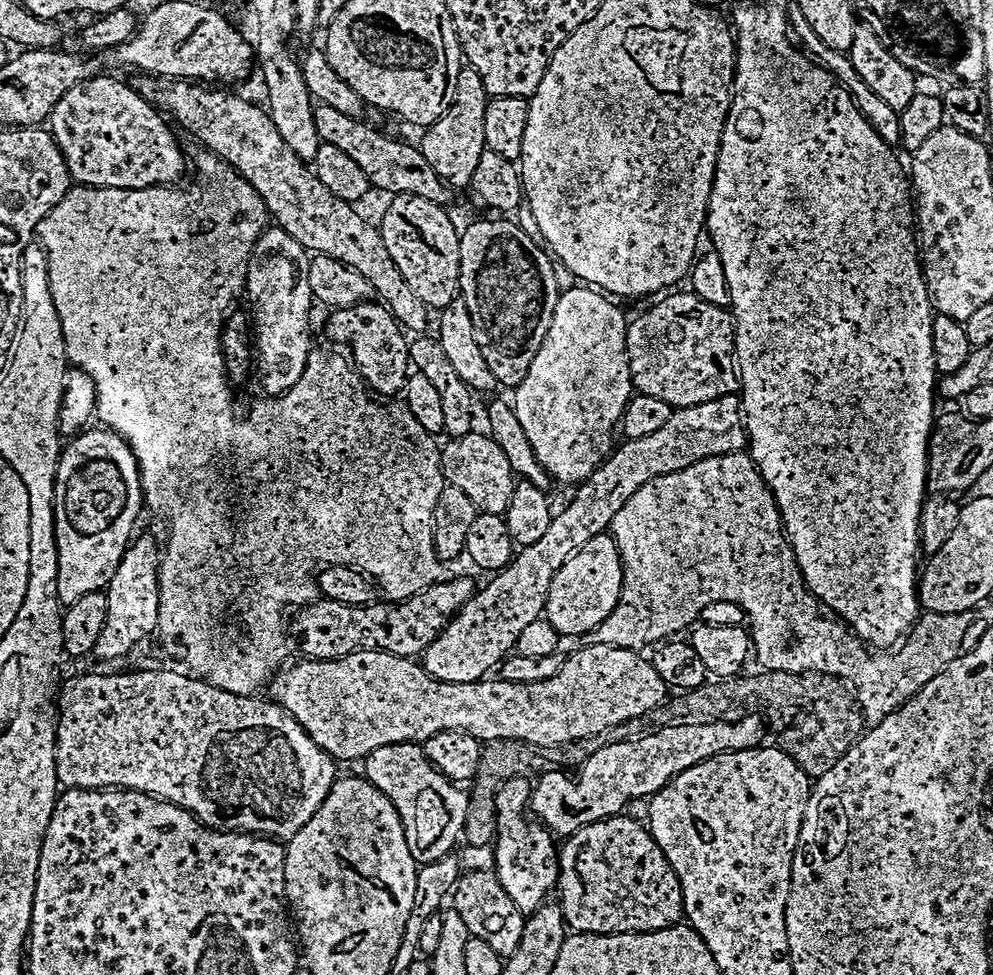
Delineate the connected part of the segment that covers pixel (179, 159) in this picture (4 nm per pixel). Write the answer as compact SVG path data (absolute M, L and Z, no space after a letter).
M108 75L80 80L54 106L50 131L62 150L68 173L77 185L89 188L175 185L184 172L184 152L171 126L160 117L161 109L133 85Z

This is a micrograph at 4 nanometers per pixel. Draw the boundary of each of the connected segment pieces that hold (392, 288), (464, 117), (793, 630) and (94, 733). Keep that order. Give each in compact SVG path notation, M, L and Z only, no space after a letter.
M172 78L160 92L158 104L161 109L173 112L194 135L200 140L205 140L216 152L225 156L227 163L235 171L251 184L257 194L262 198L268 215L277 225L293 235L309 253L338 258L338 262L348 264L366 282L370 282L373 293L392 312L392 317L400 324L401 328L412 334L420 334L425 331L428 324L430 309L428 305L418 298L418 294L410 288L410 282L402 276L402 270L394 264L394 258L390 256L390 250L386 242L382 242L380 229L375 223L364 220L360 212L355 212L349 201L338 198L329 188L316 176L315 171L305 162L286 142L282 140L282 134L278 134L278 126L274 126L272 117L268 115L267 107L251 104L244 96L235 96L232 92L223 92L223 87L209 86L204 82L193 82L187 78Z
M471 66L461 67L454 102L446 114L442 114L442 118L425 129L426 134L420 141L421 152L435 172L451 187L471 185L478 160L486 150L484 119L489 99L478 70Z
M744 450L727 452L717 456L707 456L690 466L686 466L682 470L671 472L670 474L662 474L658 478L638 486L638 490L634 490L634 494L630 494L630 498L626 498L626 506L622 506L622 510L618 510L618 514L614 514L610 532L611 535L615 536L617 544L622 546L624 585L614 610L610 610L608 617L600 623L598 629L599 643L606 646L640 650L643 649L643 644L651 646L660 640L667 640L683 633L680 631L684 627L687 629L689 626L695 625L701 619L701 612L708 603L718 602L719 600L736 603L744 611L747 623L750 625L754 660L760 663L757 665L761 669L770 672L821 672L822 674L836 676L845 682L860 680L856 684L857 689L855 688L855 691L859 693L858 703L864 713L865 721L869 725L876 724L883 716L888 716L892 711L900 707L901 704L905 704L911 696L919 694L926 686L926 682L930 682L930 678L942 674L942 670L946 670L946 666L950 666L950 662L956 660L965 647L964 635L967 634L968 627L971 626L972 618L974 618L972 612L925 611L917 619L916 623L912 625L912 630L908 633L903 643L893 647L891 650L876 651L873 651L865 641L861 640L849 625L841 622L839 619L831 618L832 620L824 620L823 614L825 615L825 613L822 611L821 605L817 603L812 593L805 586L798 562L792 556L792 547L788 545L788 537L784 535L784 525L780 522L780 511L776 505L776 500L772 496L772 491L768 488L768 484L762 478L760 471L756 469L756 464L753 462L751 455Z
M144 668L141 672L84 672L81 676L72 676L68 681L61 683L58 688L58 715L56 717L56 778L64 788L132 788L135 792L151 792L160 800L168 800L172 804L177 804L179 808L184 808L191 812L203 822L207 828L218 828L221 832L251 832L269 838L291 838L294 834L298 834L298 830L302 830L302 826L306 826L306 822L310 822L310 818L314 818L314 814L318 810L318 806L322 806L322 802L326 798L326 794L330 794L332 784L338 778L337 761L329 758L326 750L322 750L322 746L318 746L318 742L314 742L314 738L310 738L310 734L306 734L306 730L301 724L295 720L280 704L271 698L263 698L264 700L256 700L252 694L234 694L230 690L222 690L218 686L208 684L205 680L201 680L187 671L179 670L175 672L172 668Z

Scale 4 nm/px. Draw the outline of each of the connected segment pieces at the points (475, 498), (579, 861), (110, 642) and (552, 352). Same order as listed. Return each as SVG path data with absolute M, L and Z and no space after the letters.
M479 430L470 431L465 436L457 436L447 442L448 445L440 448L440 469L444 471L445 481L458 486L458 490L465 491L479 511L503 516L510 506L518 477L506 454L502 452L502 446L498 446L491 435L484 433L483 436Z
M628 814L619 816L608 816L605 820L590 822L582 826L571 836L563 841L559 849L560 857L560 879L558 881L558 903L564 912L564 923L572 932L657 932L660 928L670 928L673 924L681 923L684 916L684 899L680 889L680 880L676 877L675 870L672 869L672 863L666 859L664 852L656 844L656 839L652 837L651 832L643 823L631 820Z
M139 536L122 554L122 562L118 562L118 570L114 570L114 578L110 578L106 589L106 626L102 626L102 634L98 634L98 642L91 650L91 655L100 660L122 659L158 628L162 548L154 537Z
M577 286L566 288L561 291L558 302L554 306L554 318L550 318L550 330L546 330L546 338L542 338L542 346L538 346L538 354L534 354L534 362L530 362L530 370L526 370L526 378L522 378L520 384L515 385L516 404L514 400L514 411L518 422L522 422L522 430L526 430L526 438L538 458L538 462L548 471L553 481L561 480L564 484L579 486L596 467L608 457L608 453L614 447L612 431L617 431L621 423L624 408L634 395L632 387L632 375L628 369L628 349L624 347L624 334L626 331L626 316L620 313L620 308L605 293L591 286Z

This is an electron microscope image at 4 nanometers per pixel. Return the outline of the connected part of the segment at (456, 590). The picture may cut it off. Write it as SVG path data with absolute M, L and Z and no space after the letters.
M464 576L453 580L441 578L429 588L416 592L410 598L395 602L347 604L327 598L313 599L296 616L300 631L300 648L310 660L337 660L351 652L378 650L395 656L419 657L438 638L438 634L451 622L456 611L472 597L474 584Z

